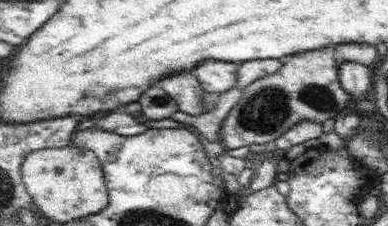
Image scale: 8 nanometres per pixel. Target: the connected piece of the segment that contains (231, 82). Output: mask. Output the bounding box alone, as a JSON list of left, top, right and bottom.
[193,60,239,94]

